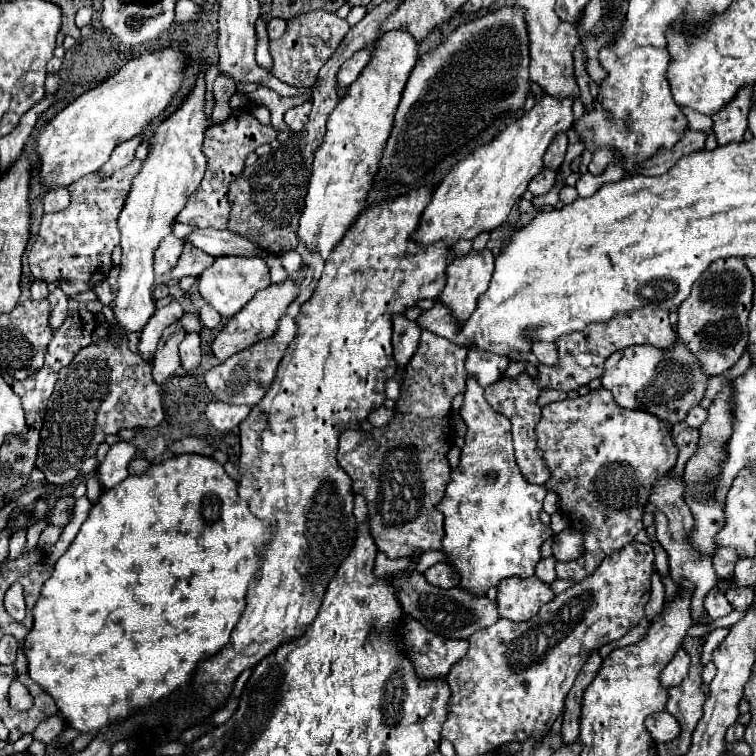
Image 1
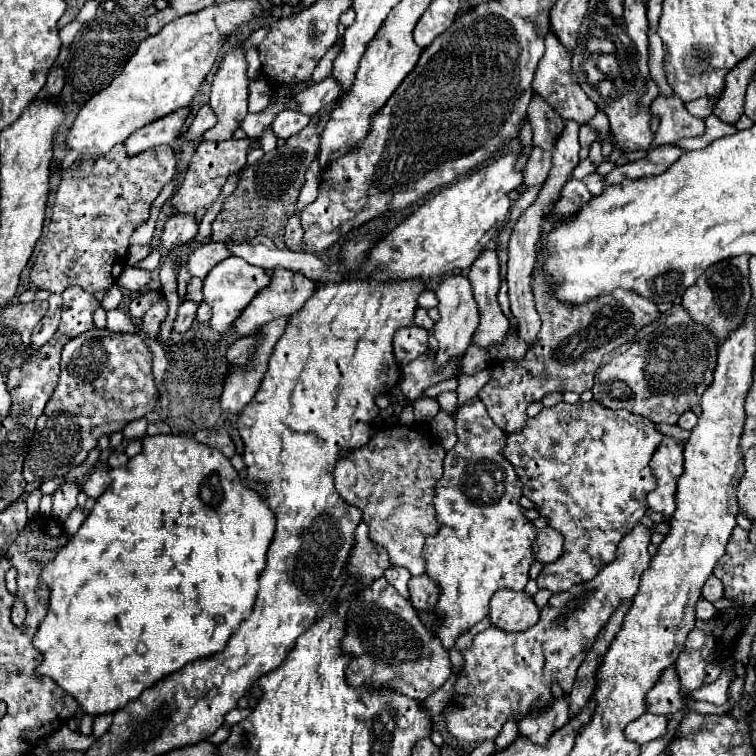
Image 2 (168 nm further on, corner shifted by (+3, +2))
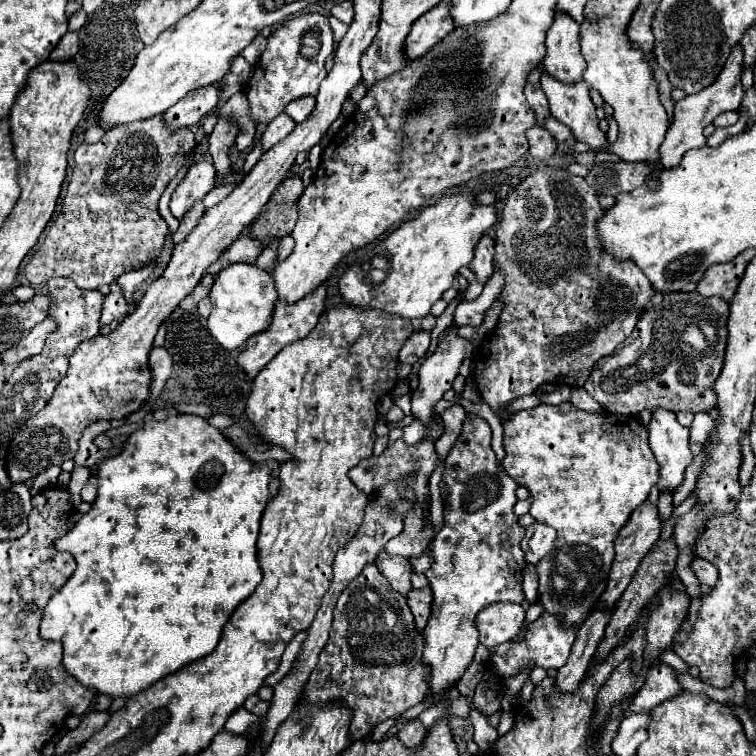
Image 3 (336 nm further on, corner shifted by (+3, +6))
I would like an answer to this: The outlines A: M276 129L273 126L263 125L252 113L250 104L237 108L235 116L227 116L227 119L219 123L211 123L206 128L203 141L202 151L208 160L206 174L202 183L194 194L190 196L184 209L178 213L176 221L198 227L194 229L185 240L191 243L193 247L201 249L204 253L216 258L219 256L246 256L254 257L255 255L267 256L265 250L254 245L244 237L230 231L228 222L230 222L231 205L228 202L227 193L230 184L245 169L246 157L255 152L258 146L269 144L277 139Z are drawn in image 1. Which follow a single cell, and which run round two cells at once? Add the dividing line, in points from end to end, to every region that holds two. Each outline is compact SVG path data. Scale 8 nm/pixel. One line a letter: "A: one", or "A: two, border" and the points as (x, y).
A: two, border (198, 228), (212, 228), (226, 228)

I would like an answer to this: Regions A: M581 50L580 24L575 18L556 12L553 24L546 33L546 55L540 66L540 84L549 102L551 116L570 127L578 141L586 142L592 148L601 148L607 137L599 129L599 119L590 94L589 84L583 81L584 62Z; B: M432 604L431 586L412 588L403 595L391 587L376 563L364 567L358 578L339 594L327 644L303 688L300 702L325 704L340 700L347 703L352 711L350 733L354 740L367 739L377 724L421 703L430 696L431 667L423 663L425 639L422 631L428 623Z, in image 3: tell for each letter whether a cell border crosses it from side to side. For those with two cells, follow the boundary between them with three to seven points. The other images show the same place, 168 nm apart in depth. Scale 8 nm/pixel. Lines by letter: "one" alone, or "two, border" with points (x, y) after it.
A: two, border (542, 66), (552, 76), (564, 82), (581, 80)
B: two, border (406, 595), (406, 602), (414, 618), (414, 625), (421, 631)

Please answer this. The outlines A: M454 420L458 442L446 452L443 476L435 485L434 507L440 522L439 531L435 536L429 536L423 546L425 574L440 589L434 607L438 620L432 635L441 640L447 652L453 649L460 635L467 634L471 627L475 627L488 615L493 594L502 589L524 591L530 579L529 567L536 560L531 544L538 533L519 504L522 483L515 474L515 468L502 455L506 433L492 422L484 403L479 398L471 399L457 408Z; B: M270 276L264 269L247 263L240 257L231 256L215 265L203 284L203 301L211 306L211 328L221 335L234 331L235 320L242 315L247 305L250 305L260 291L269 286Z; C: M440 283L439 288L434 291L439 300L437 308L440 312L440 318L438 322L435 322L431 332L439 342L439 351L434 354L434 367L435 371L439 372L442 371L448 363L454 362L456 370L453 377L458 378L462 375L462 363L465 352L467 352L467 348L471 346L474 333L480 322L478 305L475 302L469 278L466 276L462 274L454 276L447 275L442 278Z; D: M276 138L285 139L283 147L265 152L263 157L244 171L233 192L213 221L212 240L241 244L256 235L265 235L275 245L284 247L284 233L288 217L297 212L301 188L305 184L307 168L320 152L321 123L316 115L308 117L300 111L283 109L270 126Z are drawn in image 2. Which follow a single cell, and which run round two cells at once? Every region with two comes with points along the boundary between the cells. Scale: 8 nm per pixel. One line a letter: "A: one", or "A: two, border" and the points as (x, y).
A: one
B: one
C: one
D: two, border (312, 117), (305, 126), (285, 140)

